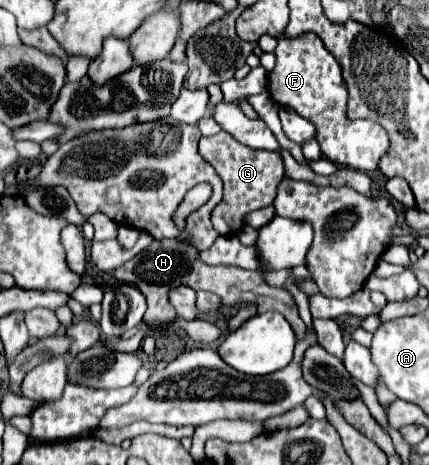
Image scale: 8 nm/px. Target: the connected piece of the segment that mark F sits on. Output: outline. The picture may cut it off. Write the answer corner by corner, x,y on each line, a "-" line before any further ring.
310,32
296,38
280,38
276,46
276,68
268,74
268,92
278,106
292,108
316,126
316,140
322,154
354,170
376,170
382,154
390,148
388,134
374,120
348,120
348,90
336,58
322,46
322,40

